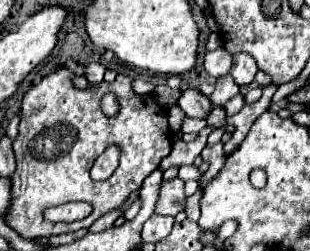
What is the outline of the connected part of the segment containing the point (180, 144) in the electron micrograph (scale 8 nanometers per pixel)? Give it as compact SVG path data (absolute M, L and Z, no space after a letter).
M205 127L203 131L199 131L197 139L193 139L191 143L185 143L185 141L175 141L173 147L171 147L171 153L161 161L159 169L165 171L173 165L181 167L181 165L191 165L193 159L201 153L201 149L207 145L207 137L211 133L211 127Z

